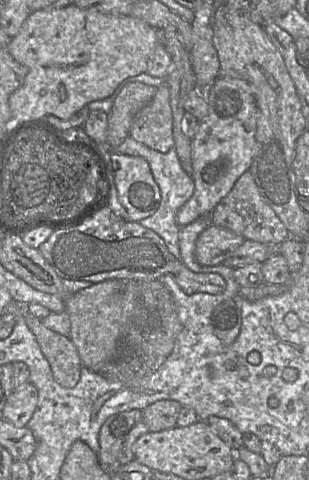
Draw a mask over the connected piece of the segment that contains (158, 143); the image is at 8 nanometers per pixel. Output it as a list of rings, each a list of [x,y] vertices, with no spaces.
[[[166,84],[161,85],[152,100],[134,115],[130,136],[162,153],[174,146],[170,92]]]

